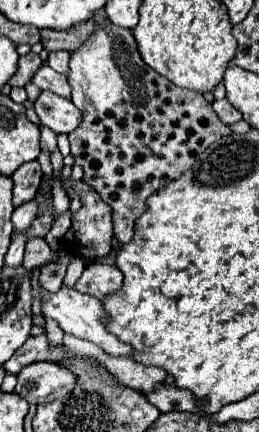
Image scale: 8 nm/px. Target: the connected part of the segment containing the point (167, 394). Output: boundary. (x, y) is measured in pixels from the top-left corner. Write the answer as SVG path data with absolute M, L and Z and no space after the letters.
M160 384L156 392L146 394L150 404L154 404L160 412L172 412L172 410L188 410L198 412L198 406L194 404L194 396L186 390L178 390L176 386L164 386Z

